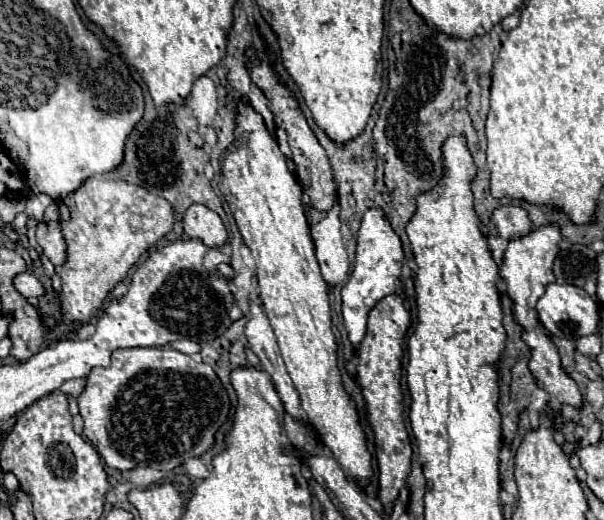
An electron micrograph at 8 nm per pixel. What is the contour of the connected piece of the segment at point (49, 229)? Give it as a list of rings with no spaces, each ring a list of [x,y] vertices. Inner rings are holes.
[[[49,221],[37,227],[37,243],[43,247],[45,255],[55,263],[55,267],[61,267],[67,257],[67,245],[61,233],[59,221]]]

